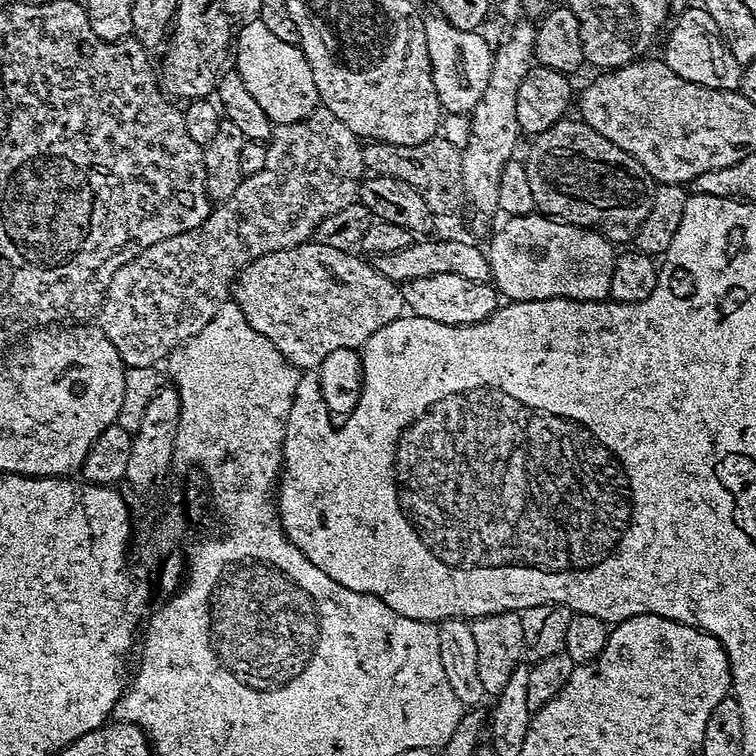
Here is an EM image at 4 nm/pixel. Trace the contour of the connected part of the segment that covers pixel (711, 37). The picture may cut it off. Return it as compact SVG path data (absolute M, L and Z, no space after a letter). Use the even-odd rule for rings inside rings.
M688 6L675 19L671 21L672 29L670 29L671 24L667 29L668 37L666 37L667 32L663 37L663 40L665 39L664 53L662 53L664 64L670 66L670 70L674 70L678 78L686 78L686 82L694 82L698 86L723 92L737 91L740 87L742 66L734 58L734 54L730 54L718 26L714 26L714 18L710 18L710 14L706 14L702 6L696 8Z

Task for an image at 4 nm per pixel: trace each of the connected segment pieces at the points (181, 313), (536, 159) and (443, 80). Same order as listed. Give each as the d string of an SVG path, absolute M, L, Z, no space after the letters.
M320 106L304 120L275 125L272 130L272 137L266 143L268 146L266 150L266 166L262 170L258 170L258 174L250 174L243 177L239 186L234 190L234 194L230 194L230 198L219 201L213 207L208 217L197 228L186 230L174 238L166 238L162 242L158 242L154 246L142 250L142 254L138 254L130 262L123 264L114 274L114 278L110 278L110 286L106 290L104 301L98 309L98 317L100 316L98 326L104 331L106 338L110 338L110 342L114 342L114 350L118 350L118 354L125 366L129 368L150 367L167 361L168 355L179 344L184 344L190 338L194 338L194 334L198 334L202 330L202 326L206 326L210 322L210 318L214 318L214 314L218 314L218 310L229 299L237 276L240 275L240 272L246 265L271 252L309 243L315 237L316 227L318 226L318 222L322 222L322 218L327 218L329 214L342 210L342 206L348 206L357 201L360 183L366 174L366 169L362 162L363 145L360 138L346 126L346 122L341 122L339 118L334 118L334 114L330 114L330 110L326 110L323 106Z
M565 118L548 130L542 130L531 137L532 145L528 148L528 156L523 157L526 175L530 178L530 190L534 193L537 209L544 215L578 227L596 229L608 240L631 241L635 237L638 226L650 214L654 181L640 163L626 150L614 146L610 138L602 138L598 130L584 123L579 118Z
M439 14L429 15L424 22L426 30L426 50L430 54L430 70L434 78L434 90L438 90L440 107L445 113L471 113L472 107L486 90L486 82L490 80L493 45L483 36L483 31L458 30L458 26L450 26L446 18Z

